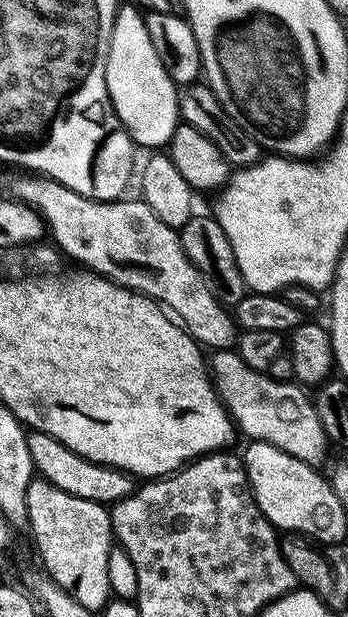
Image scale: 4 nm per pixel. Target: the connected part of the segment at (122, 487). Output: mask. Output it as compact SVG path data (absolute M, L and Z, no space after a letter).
M33 431L28 437L30 458L34 458L37 473L49 480L58 490L66 490L66 494L74 494L74 498L83 498L86 502L98 502L105 506L115 506L136 492L137 481L126 472L119 472L101 464L82 458L82 454L74 454L58 438L50 438L50 434Z

